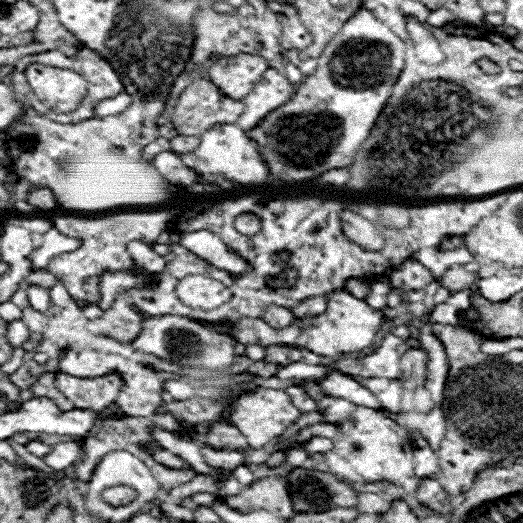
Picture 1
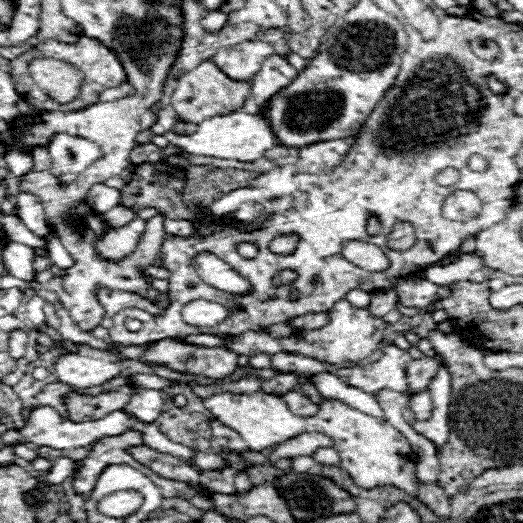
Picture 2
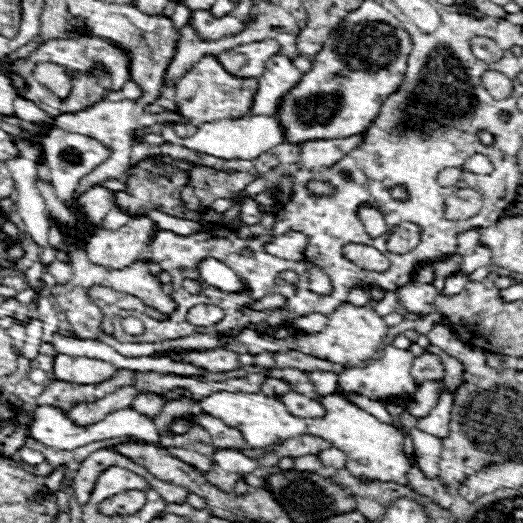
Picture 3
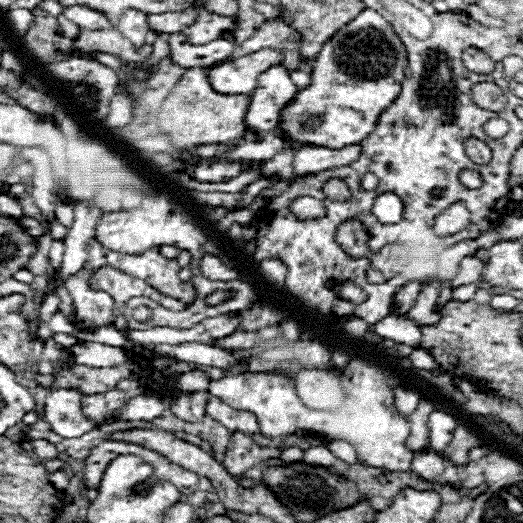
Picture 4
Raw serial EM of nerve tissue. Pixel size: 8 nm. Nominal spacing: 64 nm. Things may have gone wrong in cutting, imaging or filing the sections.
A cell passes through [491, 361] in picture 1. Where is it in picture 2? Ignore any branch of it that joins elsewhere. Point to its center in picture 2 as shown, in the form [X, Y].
[498, 417]

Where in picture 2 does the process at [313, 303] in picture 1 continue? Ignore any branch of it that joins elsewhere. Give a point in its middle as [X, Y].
[313, 321]

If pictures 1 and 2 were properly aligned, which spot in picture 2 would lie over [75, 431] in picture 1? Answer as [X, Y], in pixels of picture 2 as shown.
[76, 442]

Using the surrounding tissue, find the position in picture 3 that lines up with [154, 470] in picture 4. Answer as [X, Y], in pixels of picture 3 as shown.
[142, 485]

